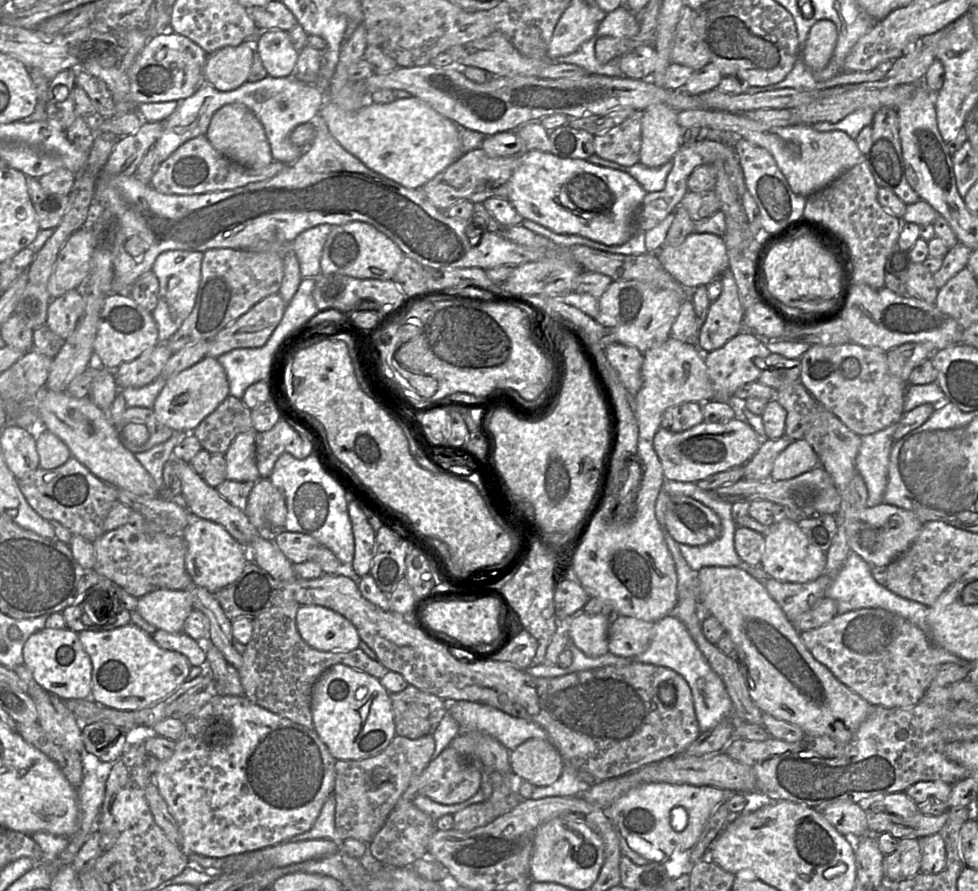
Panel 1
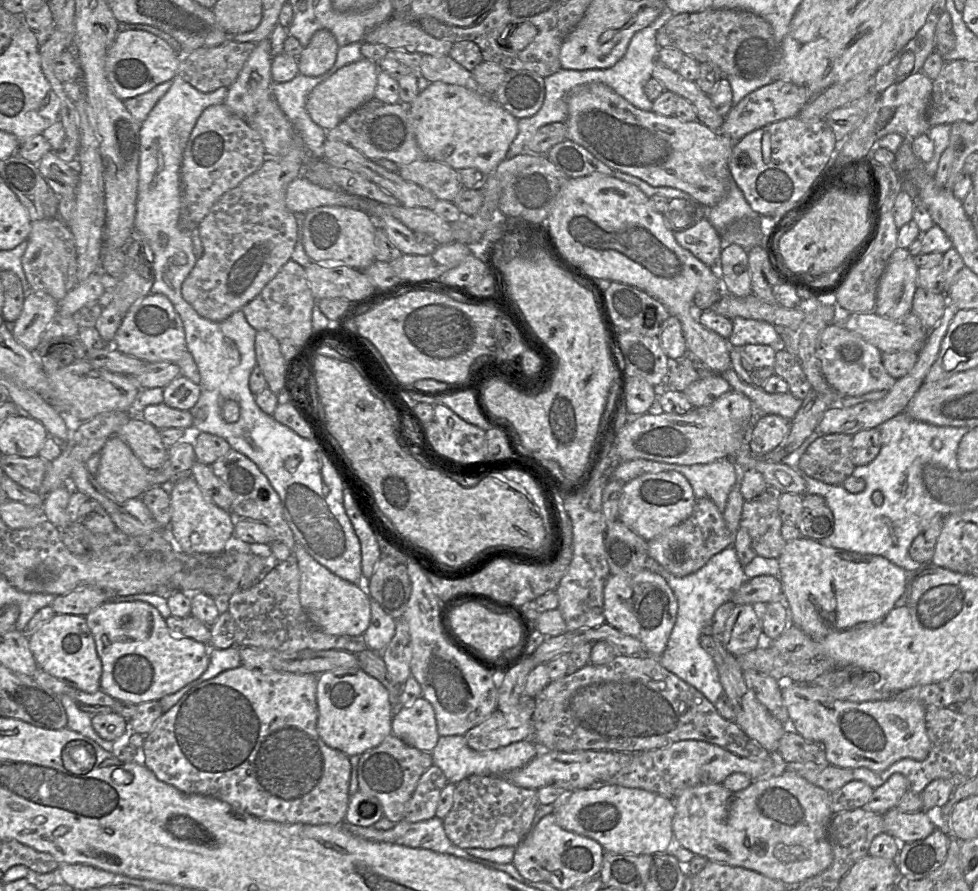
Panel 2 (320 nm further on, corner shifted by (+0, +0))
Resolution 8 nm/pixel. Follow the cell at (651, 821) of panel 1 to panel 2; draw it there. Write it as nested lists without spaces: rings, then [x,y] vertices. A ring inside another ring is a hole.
[[[601,784],[585,789],[578,789],[569,793],[566,793],[566,798],[559,803],[556,804],[556,808],[553,812],[555,815],[556,821],[560,827],[565,830],[575,832],[577,834],[590,837],[596,841],[598,841],[606,852],[616,853],[616,854],[631,854],[631,855],[656,855],[660,853],[666,852],[671,842],[674,840],[673,834],[673,818],[676,813],[676,808],[673,799],[663,797],[659,794],[649,792],[647,790],[639,789],[639,788],[627,788],[614,784]]]

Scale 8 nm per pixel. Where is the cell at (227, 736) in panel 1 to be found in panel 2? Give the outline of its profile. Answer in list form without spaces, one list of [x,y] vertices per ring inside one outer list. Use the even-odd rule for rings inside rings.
[[[240,665],[226,670],[214,678],[206,680],[190,689],[169,711],[156,722],[152,730],[144,736],[145,766],[162,782],[185,794],[196,794],[219,799],[228,803],[237,812],[282,824],[341,825],[344,822],[350,800],[349,783],[351,763],[349,756],[338,749],[329,747],[317,731],[318,707],[316,701],[318,675],[293,674],[263,671]]]

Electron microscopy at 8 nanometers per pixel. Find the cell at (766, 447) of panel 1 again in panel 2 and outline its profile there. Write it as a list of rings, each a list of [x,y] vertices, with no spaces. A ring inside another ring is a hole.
[[[947,303],[939,323],[929,331],[924,346],[918,352],[918,359],[913,369],[907,375],[898,379],[882,399],[878,401],[864,402],[853,407],[843,407],[839,404],[834,405],[824,413],[823,418],[817,427],[817,432],[821,435],[846,434],[854,436],[862,430],[878,428],[882,423],[904,412],[915,393],[924,383],[925,376],[935,362],[943,338],[945,337],[948,327],[957,310],[960,309]]]

